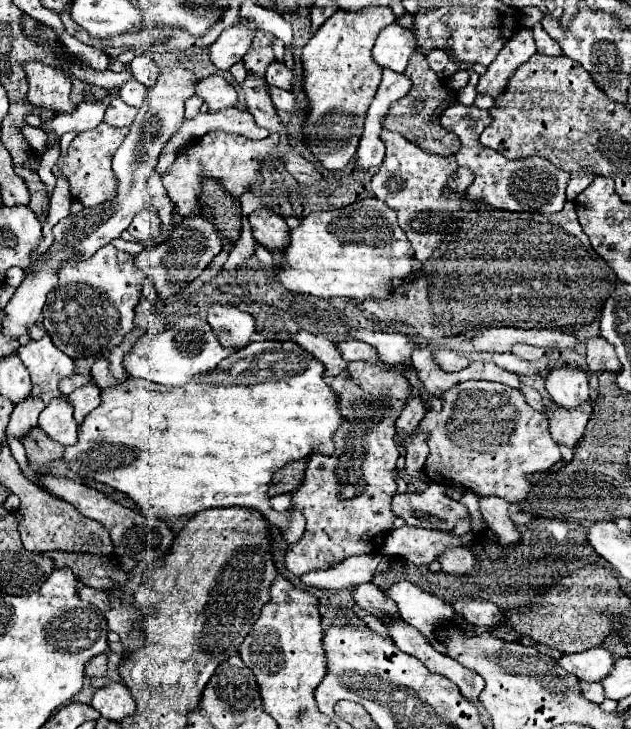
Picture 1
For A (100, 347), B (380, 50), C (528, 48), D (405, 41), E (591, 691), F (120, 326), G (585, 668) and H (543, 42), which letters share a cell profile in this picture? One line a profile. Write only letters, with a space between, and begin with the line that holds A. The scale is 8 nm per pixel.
A F
B D
C
E
G
H

